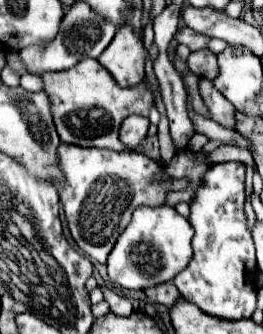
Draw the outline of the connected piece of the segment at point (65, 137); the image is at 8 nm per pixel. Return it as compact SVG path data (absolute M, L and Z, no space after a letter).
M82 59L72 69L44 73L40 79L44 81L44 93L50 99L56 131L62 143L68 145L126 151L128 147L124 147L118 139L120 123L134 113L148 117L154 103L152 93L142 83L128 89L118 87L112 75L96 59Z

